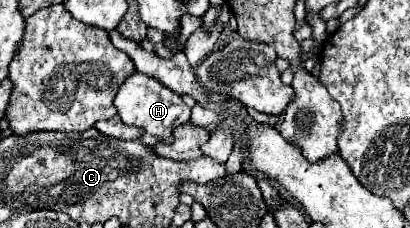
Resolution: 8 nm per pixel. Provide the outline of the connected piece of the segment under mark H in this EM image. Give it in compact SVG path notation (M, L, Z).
M138 71L124 81L124 85L120 87L114 99L114 105L126 125L134 125L144 131L140 139L150 147L154 147L158 141L172 143L174 129L190 121L190 107L178 95L172 95L172 91L168 91L166 87L160 87L156 79L148 79L146 75L140 75Z

